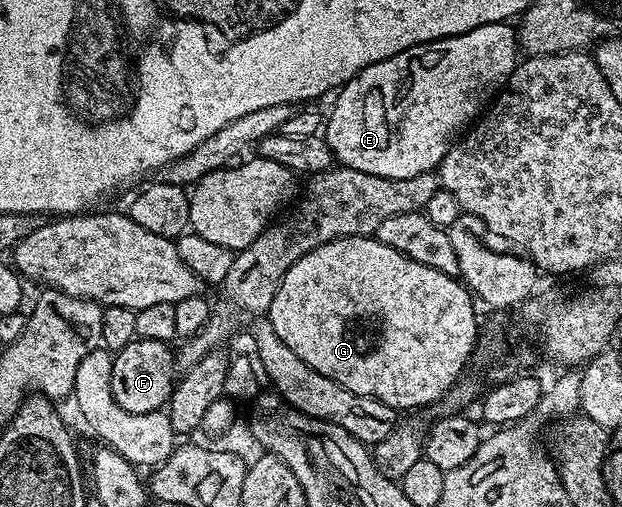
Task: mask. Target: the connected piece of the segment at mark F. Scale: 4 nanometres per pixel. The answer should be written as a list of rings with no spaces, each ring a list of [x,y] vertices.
[[[135,338],[132,342],[128,342],[128,346],[121,348],[113,357],[112,392],[116,403],[119,403],[128,413],[148,415],[151,412],[157,412],[167,407],[170,396],[174,393],[176,383],[176,372],[174,376],[174,360],[176,364],[176,356],[175,353],[174,356],[170,353],[170,347],[171,345],[164,341]]]

